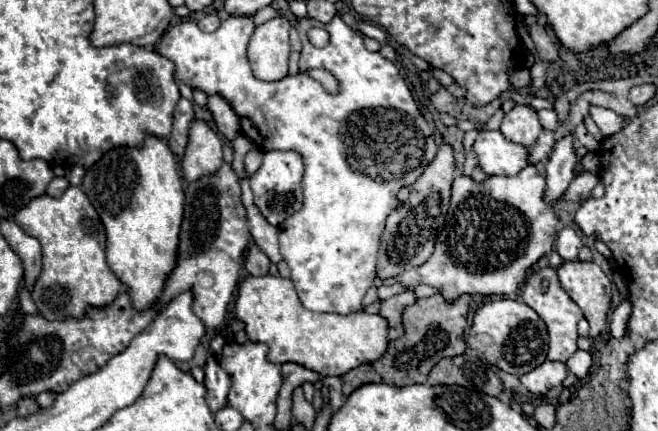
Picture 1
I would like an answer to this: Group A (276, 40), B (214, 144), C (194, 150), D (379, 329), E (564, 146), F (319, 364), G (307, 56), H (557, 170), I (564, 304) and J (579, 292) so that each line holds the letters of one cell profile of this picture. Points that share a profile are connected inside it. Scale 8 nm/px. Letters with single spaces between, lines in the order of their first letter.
A
B C
D F
E H
G
I
J

